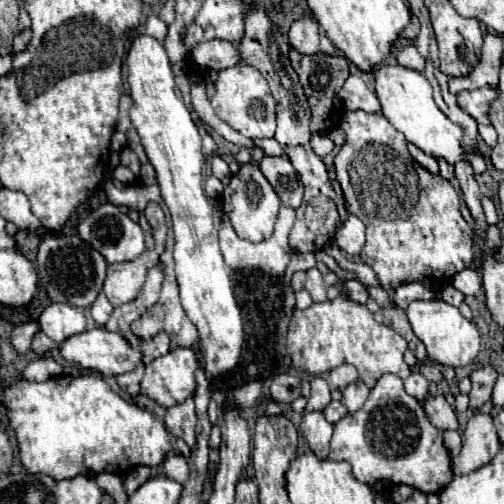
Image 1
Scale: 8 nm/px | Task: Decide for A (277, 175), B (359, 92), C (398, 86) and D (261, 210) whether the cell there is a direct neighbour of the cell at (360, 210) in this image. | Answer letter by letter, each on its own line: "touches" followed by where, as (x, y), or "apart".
A: apart
B: touches (362, 111)
C: touches (394, 127)
D: apart

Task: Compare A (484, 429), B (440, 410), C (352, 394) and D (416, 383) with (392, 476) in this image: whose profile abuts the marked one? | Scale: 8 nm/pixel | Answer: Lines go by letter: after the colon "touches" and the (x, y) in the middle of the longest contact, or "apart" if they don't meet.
A: touches (451, 466)
B: touches (429, 419)
C: touches (362, 404)
D: touches (409, 393)

